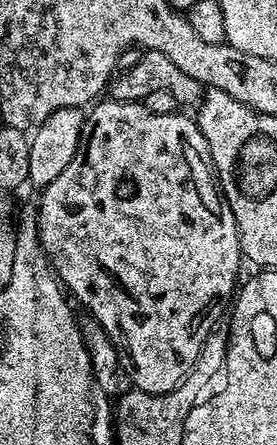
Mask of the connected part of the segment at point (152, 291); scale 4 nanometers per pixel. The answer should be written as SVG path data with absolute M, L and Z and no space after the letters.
M100 99L90 109L91 113L90 111L86 113L83 122L83 135L80 138L79 149L73 155L73 160L69 162L69 166L65 167L61 174L57 175L57 178L53 179L53 182L49 182L47 187L42 189L41 195L43 197L38 197L39 240L43 243L43 249L47 252L47 258L51 262L56 277L61 281L62 287L76 301L79 299L91 311L88 313L100 324L110 326L112 329L119 328L120 334L123 335L124 345L122 344L122 347L125 349L125 356L129 361L132 385L140 388L142 392L151 392L154 396L162 396L164 392L173 390L182 380L186 380L188 372L197 362L204 342L216 327L215 316L211 311L222 300L228 299L227 301L230 301L236 295L237 285L241 280L241 275L239 276L239 260L241 261L239 227L226 202L220 203L219 212L214 212L207 205L207 200L203 197L202 190L199 189L199 183L203 180L202 172L209 168L209 164L201 148L201 153L199 153L199 148L195 145L194 138L191 137L191 135L195 137L197 132L197 124L192 117L190 120L189 117L179 116L180 114L175 112L153 114L139 102L103 99Z

